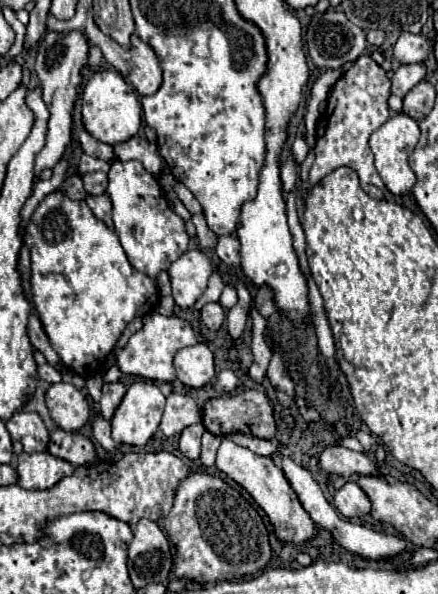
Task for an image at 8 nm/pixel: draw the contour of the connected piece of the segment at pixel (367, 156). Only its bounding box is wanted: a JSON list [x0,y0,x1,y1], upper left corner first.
[310,56,390,200]

